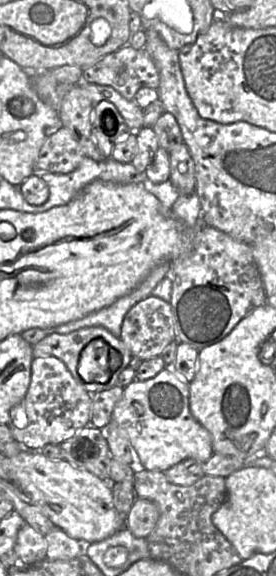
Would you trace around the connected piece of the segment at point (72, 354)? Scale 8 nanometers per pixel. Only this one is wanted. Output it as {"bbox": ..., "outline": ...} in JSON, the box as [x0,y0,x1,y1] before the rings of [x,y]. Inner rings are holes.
{"bbox":[33,326,133,394],"outline":[[[100,326],[85,327],[69,334],[49,333],[41,341],[33,345],[34,357],[53,355],[62,360],[74,379],[91,394],[108,390],[117,385],[120,373],[133,358],[123,341],[114,336],[107,329]],[[102,338],[110,347],[115,348],[122,355],[122,364],[112,372],[105,383],[86,382],[78,373],[78,363],[81,351],[93,339]]]}

